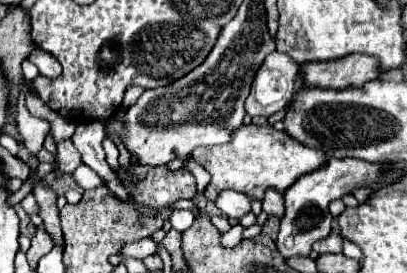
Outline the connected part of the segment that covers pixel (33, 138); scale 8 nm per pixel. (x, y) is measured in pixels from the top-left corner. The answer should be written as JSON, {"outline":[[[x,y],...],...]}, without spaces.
{"outline":[[[27,81],[23,83],[23,91],[19,95],[17,103],[17,131],[23,135],[25,147],[37,155],[43,147],[43,139],[49,133],[49,121],[41,117],[33,117],[25,107],[25,95],[27,95]]]}

